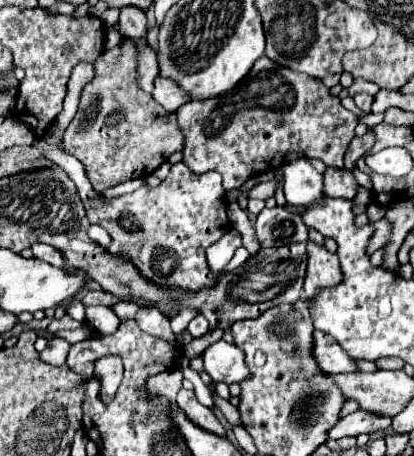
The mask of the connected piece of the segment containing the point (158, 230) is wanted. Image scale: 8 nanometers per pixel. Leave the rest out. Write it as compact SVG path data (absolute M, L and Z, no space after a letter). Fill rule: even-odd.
M36 138L32 146L50 162L62 166L64 172L68 172L68 176L74 180L90 224L100 224L108 230L108 234L120 234L112 236L112 242L108 246L110 254L122 254L130 258L142 276L150 278L160 286L178 286L186 290L214 286L216 274L210 272L204 250L220 236L224 236L230 228L226 216L226 190L218 172L194 174L186 166L184 170L180 166L180 172L172 172L172 176L156 188L142 186L132 194L104 198L94 192L92 184L88 182L86 170L82 168L82 162L78 162L78 158L70 156L62 148L50 146L46 138Z

